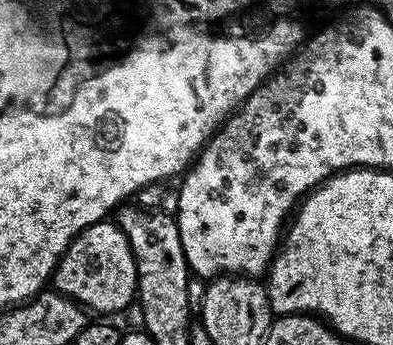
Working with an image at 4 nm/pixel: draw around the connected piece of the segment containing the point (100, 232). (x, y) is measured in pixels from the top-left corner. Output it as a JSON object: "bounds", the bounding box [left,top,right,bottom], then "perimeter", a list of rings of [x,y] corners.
{"bounds":[54,220,137,316],"perimeter":[[[105,220],[96,222],[93,226],[87,226],[78,237],[66,248],[66,252],[60,257],[60,263],[56,266],[54,275],[55,289],[60,293],[73,298],[81,306],[89,311],[95,312],[100,316],[112,316],[115,310],[124,310],[128,305],[133,305],[137,297],[136,292],[136,261],[132,255],[130,244],[126,236],[120,231],[120,227],[115,221]]]}

